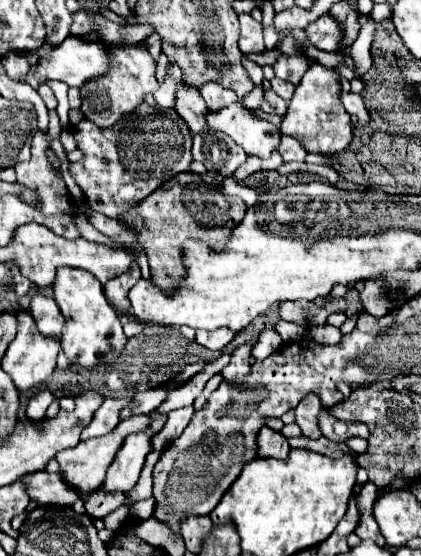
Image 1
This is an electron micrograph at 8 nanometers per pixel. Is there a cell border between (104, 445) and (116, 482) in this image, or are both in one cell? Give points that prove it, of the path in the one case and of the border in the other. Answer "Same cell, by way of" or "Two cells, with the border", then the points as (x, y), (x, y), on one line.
Two cells, with the border (101, 489), (106, 480), (107, 470), (111, 467), (121, 446), (123, 446), (125, 438), (131, 434), (148, 432), (152, 424), (151, 414)

